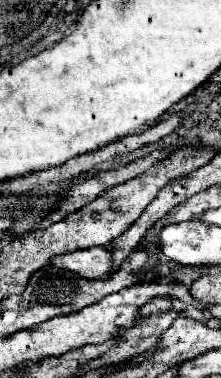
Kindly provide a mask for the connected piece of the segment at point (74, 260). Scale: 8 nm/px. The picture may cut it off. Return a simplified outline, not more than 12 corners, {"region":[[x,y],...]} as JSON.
{"region":[[105,247],[51,257],[49,265],[83,279],[105,279]]}

